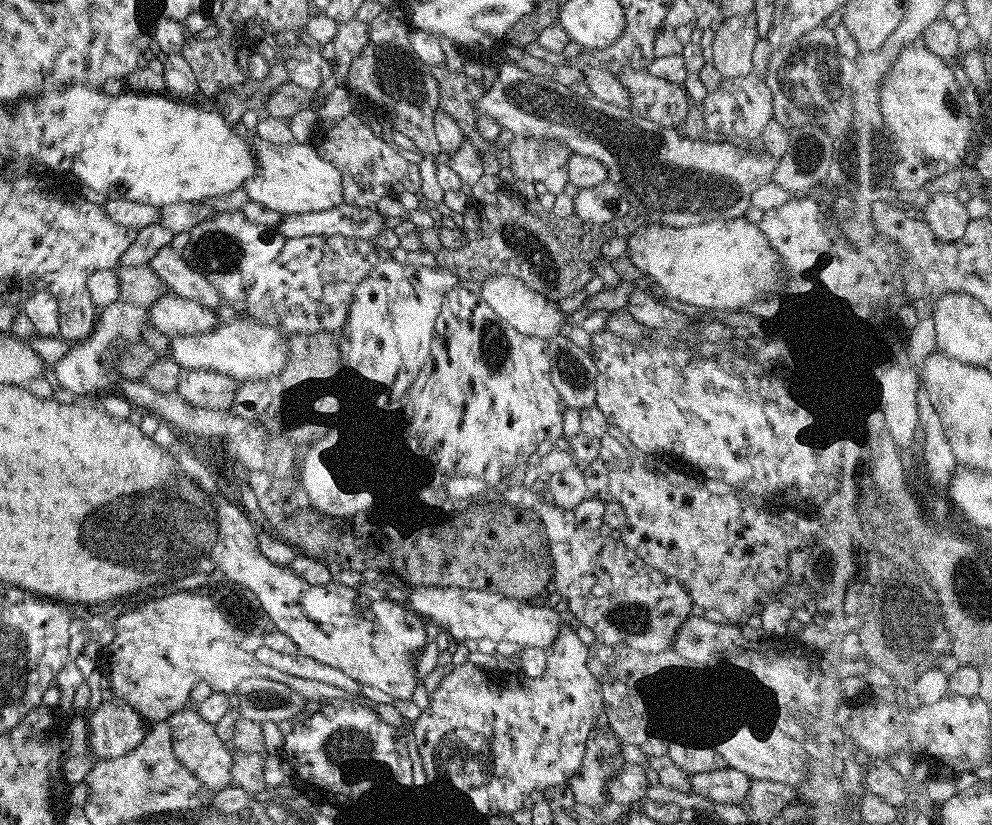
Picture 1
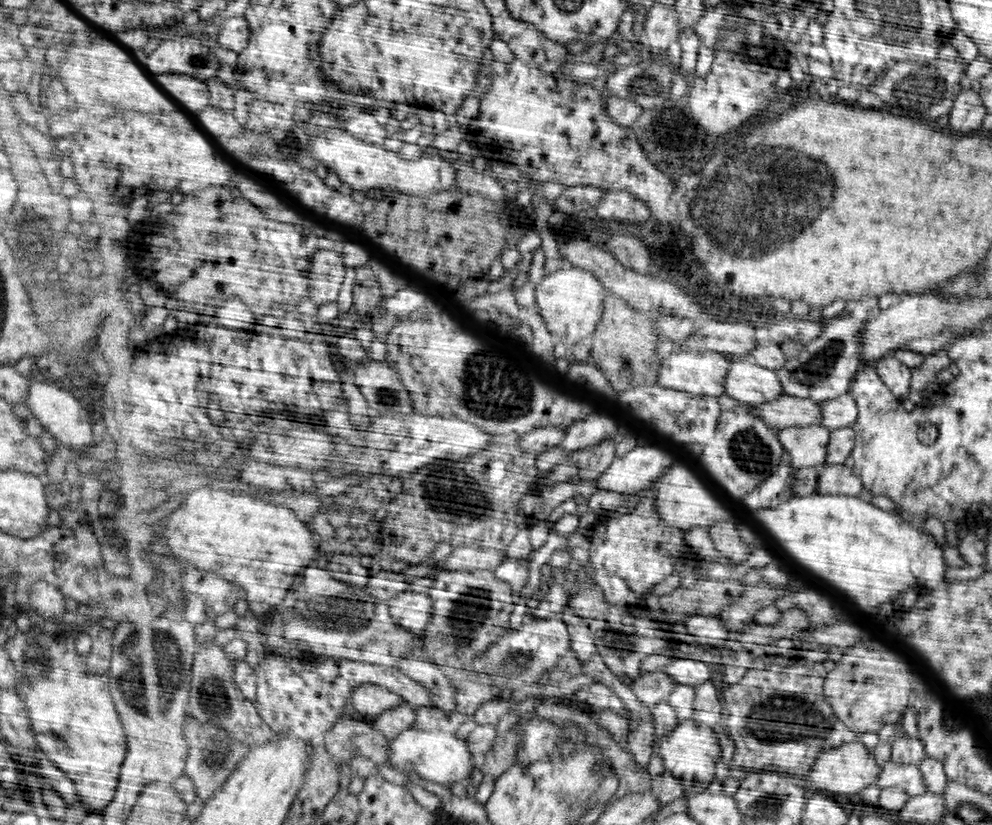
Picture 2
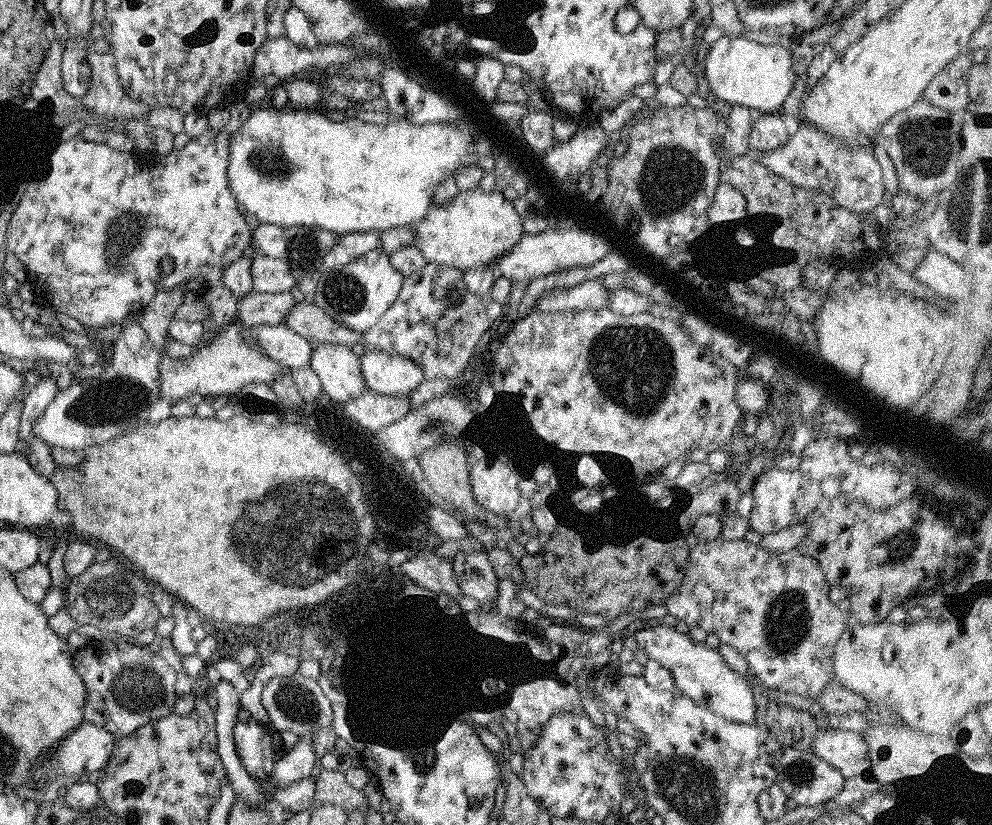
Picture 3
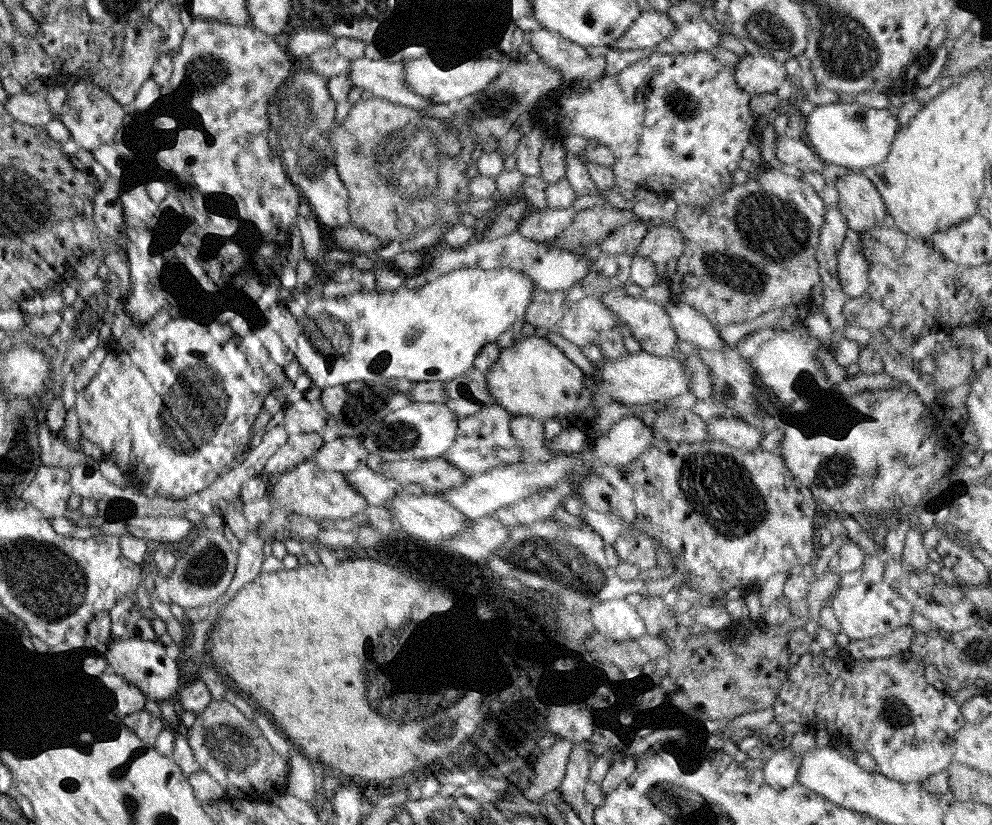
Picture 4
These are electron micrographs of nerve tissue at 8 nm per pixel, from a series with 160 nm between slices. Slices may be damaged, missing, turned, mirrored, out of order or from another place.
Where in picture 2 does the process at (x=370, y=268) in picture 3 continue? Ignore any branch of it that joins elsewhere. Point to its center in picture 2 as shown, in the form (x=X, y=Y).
(x=742, y=452)

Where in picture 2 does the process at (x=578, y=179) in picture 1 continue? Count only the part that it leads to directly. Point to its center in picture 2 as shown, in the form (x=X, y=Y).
(x=412, y=611)

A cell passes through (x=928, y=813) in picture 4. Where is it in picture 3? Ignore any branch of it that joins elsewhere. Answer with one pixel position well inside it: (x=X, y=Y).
(x=700, y=672)

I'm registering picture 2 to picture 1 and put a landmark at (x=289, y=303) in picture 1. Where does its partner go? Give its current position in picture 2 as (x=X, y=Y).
(x=690, y=409)

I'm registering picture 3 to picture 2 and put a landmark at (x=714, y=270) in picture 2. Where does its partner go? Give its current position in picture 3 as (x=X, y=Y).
(x=334, y=476)

